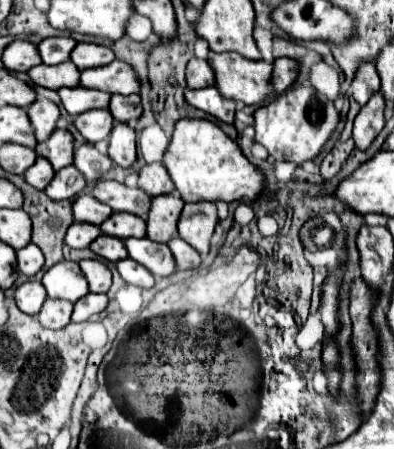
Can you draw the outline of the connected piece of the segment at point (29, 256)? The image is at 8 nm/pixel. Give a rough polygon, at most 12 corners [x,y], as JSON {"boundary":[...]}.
{"boundary":[[34,243],[16,251],[18,271],[28,277],[44,265],[44,255]]}

